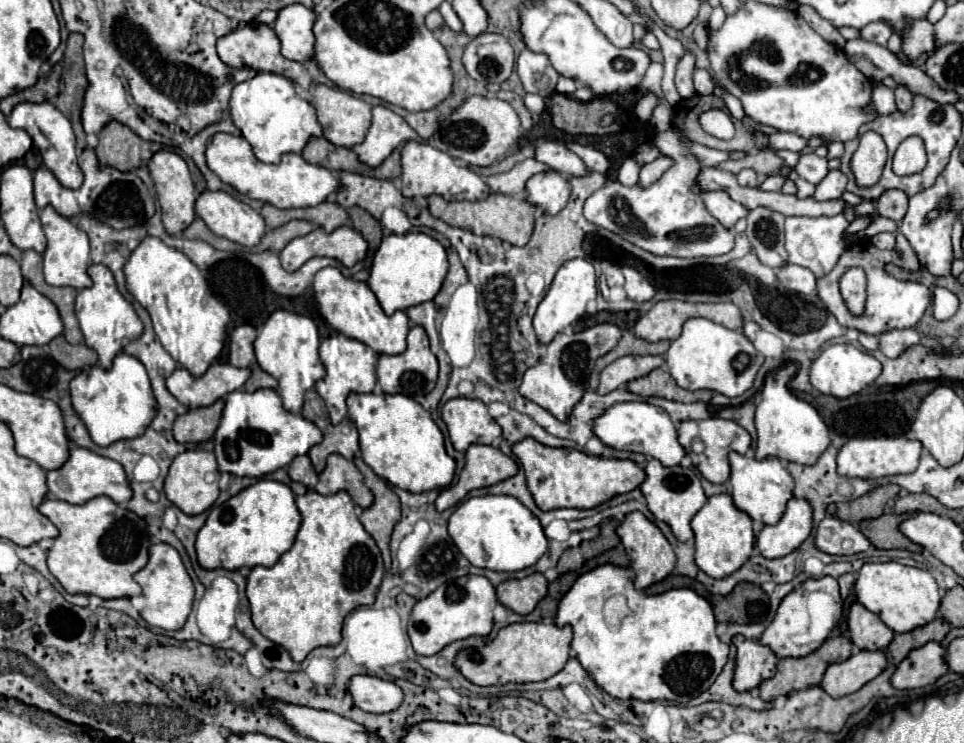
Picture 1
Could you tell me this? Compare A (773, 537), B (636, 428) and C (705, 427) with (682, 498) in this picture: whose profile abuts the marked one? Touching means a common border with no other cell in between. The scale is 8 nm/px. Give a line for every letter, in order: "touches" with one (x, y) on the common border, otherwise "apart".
A: apart
B: touches (661, 463)
C: touches (696, 470)

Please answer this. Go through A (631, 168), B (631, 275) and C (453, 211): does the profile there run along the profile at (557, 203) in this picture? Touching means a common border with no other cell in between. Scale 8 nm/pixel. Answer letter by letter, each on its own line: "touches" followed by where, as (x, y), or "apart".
A: apart
B: apart
C: touches (530, 204)

